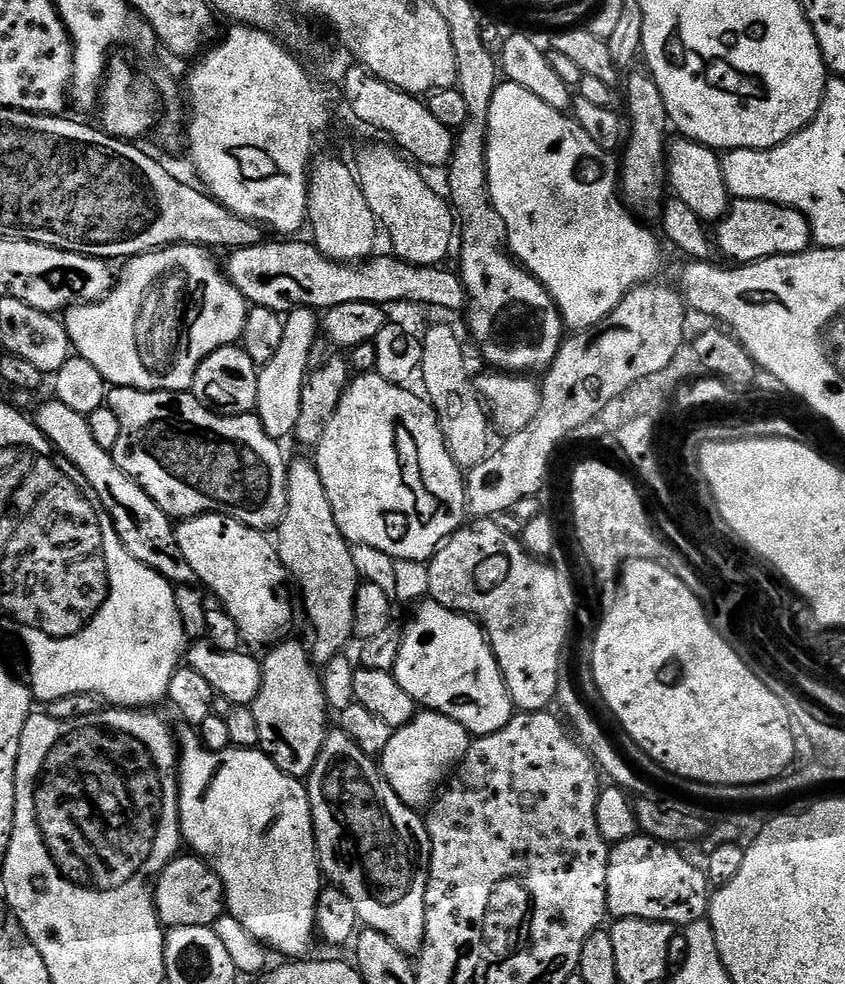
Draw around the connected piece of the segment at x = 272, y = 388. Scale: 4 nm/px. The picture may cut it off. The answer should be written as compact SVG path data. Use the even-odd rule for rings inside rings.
M293 308L283 317L284 329L278 352L259 369L258 398L255 415L259 416L266 434L277 442L291 437L298 426L298 410L302 410L302 386L308 379L312 347L318 336L318 316L310 308Z

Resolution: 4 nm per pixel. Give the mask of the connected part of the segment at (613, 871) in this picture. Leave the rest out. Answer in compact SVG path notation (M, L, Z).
M637 834L620 844L611 845L606 866L606 906L608 916L616 920L642 918L673 926L687 926L705 919L708 914L710 885L703 867L695 868L679 847L663 844L652 836Z

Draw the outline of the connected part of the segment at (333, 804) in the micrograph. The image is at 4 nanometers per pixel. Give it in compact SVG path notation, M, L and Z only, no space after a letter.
M339 730L329 731L326 742L318 754L318 762L314 766L312 773L306 777L306 787L308 790L308 801L312 807L312 821L316 831L316 853L320 855L320 870L325 877L328 876L333 885L341 888L348 896L348 901L354 906L357 921L364 928L378 930L398 948L407 954L419 953L424 944L424 931L426 930L426 910L424 909L424 882L426 879L425 869L422 867L422 820L415 811L406 807L394 794L394 790L384 779L384 773L380 771L377 761L373 757L367 756L356 743L351 740L345 732Z

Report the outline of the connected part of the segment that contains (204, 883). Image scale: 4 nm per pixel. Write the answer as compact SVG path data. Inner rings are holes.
M195 854L177 855L156 877L154 895L156 913L165 929L178 926L202 926L210 928L219 916L225 915L224 883L212 867Z

